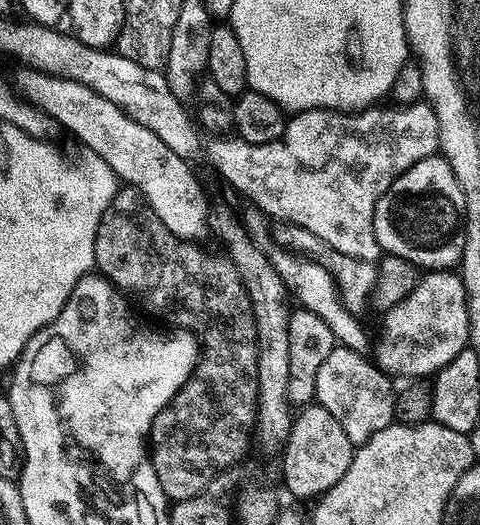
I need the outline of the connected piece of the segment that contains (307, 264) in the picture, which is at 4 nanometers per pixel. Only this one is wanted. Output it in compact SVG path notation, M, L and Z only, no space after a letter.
M280 248L270 249L268 256L275 272L279 272L279 276L284 280L288 293L296 301L298 298L301 301L298 303L304 309L315 312L315 316L319 316L319 320L323 320L323 324L327 324L327 328L331 328L334 339L340 345L351 348L360 354L365 354L368 351L368 346L370 349L371 338L365 335L365 330L361 327L360 320L357 319L358 315L354 311L348 310L344 302L341 301L337 292L337 285L325 268L312 259L296 256Z

